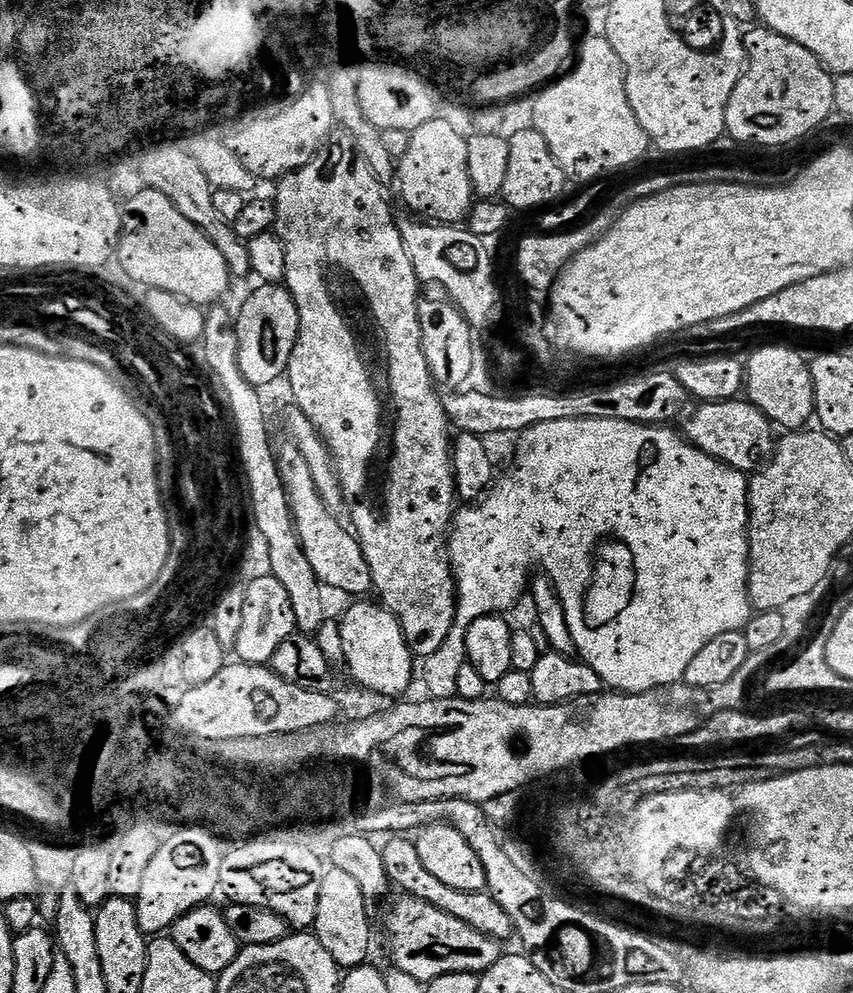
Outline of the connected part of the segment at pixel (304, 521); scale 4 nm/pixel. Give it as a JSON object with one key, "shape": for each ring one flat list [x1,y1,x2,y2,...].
{"shape":[[286,440,282,445,279,443,276,453,279,474,283,485,286,486,296,532,303,544,303,552,309,559,310,566,313,567,314,574,321,585,330,590,332,588,356,596,352,598,361,597,358,595,368,592,370,594,373,591,373,578,360,542,346,526,345,529,340,524,332,514,333,509,321,498,305,456,290,440]]}

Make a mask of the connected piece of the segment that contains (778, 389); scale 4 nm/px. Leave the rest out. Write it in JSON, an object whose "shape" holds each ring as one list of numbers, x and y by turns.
{"shape":[[768,344,746,360,746,396,777,429,784,428,780,430,807,429,816,415,809,361,804,361,802,353,783,348,780,344]]}

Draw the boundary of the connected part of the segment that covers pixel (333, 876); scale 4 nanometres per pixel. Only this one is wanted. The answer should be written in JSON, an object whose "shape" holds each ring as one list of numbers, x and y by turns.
{"shape":[[329,867,322,878,322,890,318,894,318,914,314,925,314,934,322,946,326,946,326,954,334,958,334,962,340,969,349,970,363,965,369,958,368,951,372,948,372,924,368,921,369,901,364,899,362,889,358,882,350,878,350,874,345,874,343,870]]}

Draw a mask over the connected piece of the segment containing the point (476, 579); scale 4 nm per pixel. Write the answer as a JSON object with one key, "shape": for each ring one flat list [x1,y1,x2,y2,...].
{"shape":[[586,418,585,420,566,420,566,421,550,421,542,422,527,428,519,437,519,443,516,446,514,455,514,463,512,469,505,474,504,477,497,479,492,487,488,489,483,500,479,501,475,506,464,506,457,511,448,533,448,561,452,563,452,574,456,578,456,617,454,618,454,626,450,630,450,634,446,638,446,642,442,642,442,646,430,657,423,661,424,664,424,684,428,687,427,695,433,700,451,700,456,696,456,687,458,686,458,670,462,670,462,666,466,663,466,634,470,630,470,626,474,626,474,622,478,622,478,618,490,616,493,614,508,614,508,611,515,606,520,600,520,595,525,595,526,589,530,584,530,577,537,571,536,564,541,564,543,575,547,576,553,584,556,585,556,593,560,595,562,606,566,610,566,626,570,626,570,634,574,638,574,646,576,647,579,659,590,666,590,670,594,670,594,674,598,674,601,685,605,689,614,692,631,692,637,696,643,692,649,692,655,688,662,686,670,686,671,684,681,683,686,674,686,666,690,666,691,660,699,654,702,649,707,646,714,638,718,638,718,634,730,634,738,632,748,625,748,620,754,614,752,603,750,602,750,594,748,593,748,482,749,477,731,468,728,464,723,464,720,460,710,458,710,454,706,454,702,450,698,450,684,439,679,431,675,432,672,426,657,426,654,424,635,424,630,421,615,421,612,418]]}

